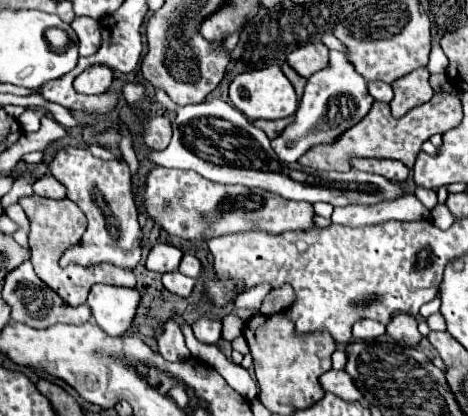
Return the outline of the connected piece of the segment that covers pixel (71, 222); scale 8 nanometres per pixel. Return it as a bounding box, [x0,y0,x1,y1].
[20,195,136,307]

